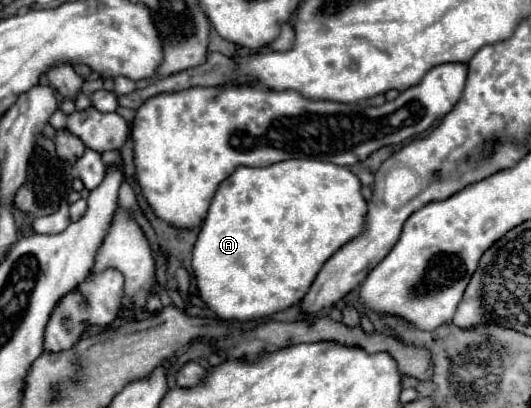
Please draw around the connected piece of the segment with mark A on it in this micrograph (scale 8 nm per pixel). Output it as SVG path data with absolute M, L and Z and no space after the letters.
M287 159L269 167L261 167L261 169L253 169L253 167L239 167L229 179L225 179L221 183L221 187L217 189L207 219L203 221L203 227L199 231L197 243L193 247L193 271L195 271L195 279L197 279L197 287L199 293L203 297L203 301L207 303L207 307L217 313L219 319L231 321L249 321L249 319L261 319L267 315L273 315L277 311L283 311L295 303L299 303L305 293L309 291L315 275L319 273L319 269L323 267L323 263L337 251L341 249L345 243L349 243L351 239L363 235L365 231L365 217L367 217L367 201L361 193L361 181L355 173L351 173L347 167L339 167L335 163L327 163L327 161L315 161L315 159Z

